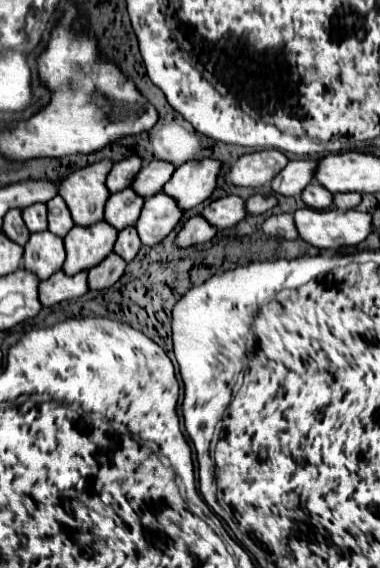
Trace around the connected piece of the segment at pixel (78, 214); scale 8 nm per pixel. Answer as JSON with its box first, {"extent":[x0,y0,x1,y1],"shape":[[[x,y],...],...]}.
{"extent":[58,160,112,226],"shape":[[[102,160],[76,170],[60,182],[58,194],[64,198],[76,226],[92,226],[102,220],[104,202],[108,200],[104,178],[108,176],[110,168],[112,162]]]}

